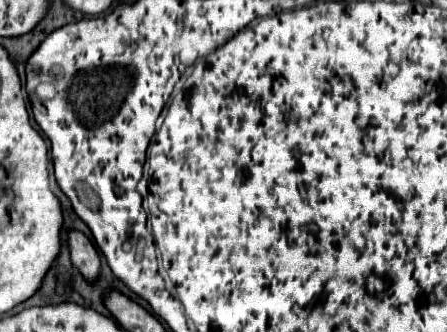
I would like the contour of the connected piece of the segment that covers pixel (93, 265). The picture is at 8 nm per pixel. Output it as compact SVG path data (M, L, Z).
M71 229L67 233L67 245L69 245L69 253L71 253L71 261L73 265L79 269L79 273L83 273L85 279L93 281L99 275L99 257L97 251L93 247L93 243L87 239L85 233Z

